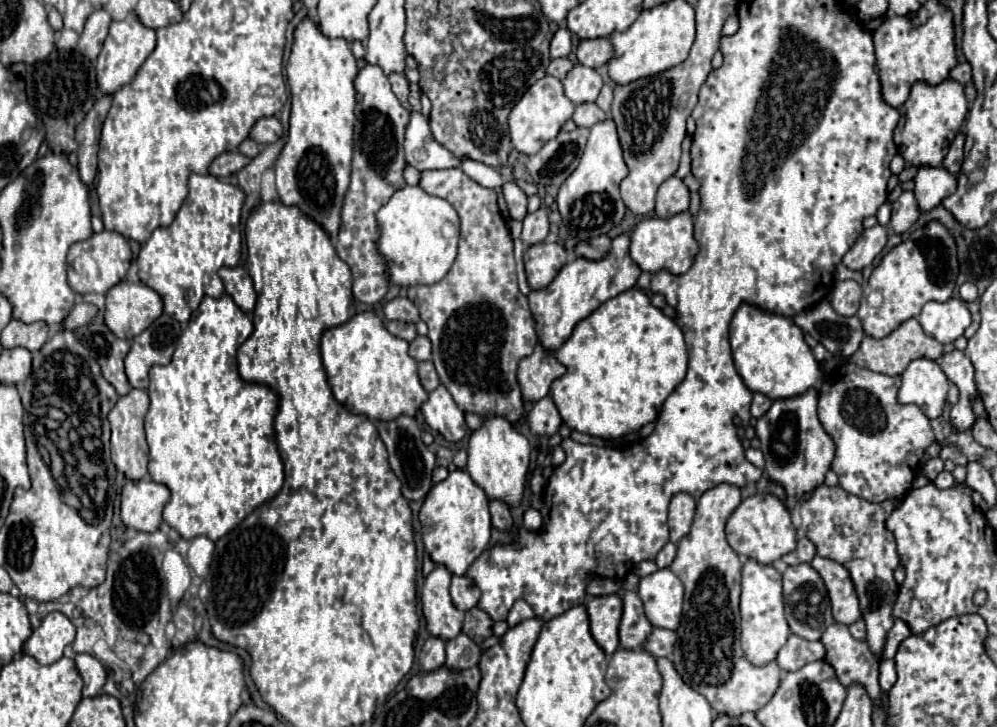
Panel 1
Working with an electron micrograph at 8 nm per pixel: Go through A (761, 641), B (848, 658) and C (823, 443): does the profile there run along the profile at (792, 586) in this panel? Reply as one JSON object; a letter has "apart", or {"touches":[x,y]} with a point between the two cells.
{"A":{"touches":[783,605]},"B":{"touches":[825,630]},"C":"apart"}

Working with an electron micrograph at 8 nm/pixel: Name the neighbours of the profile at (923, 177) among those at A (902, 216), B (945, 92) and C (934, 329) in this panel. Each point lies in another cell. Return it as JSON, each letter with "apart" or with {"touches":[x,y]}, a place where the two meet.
{"A":{"touches":[916,202]},"B":{"touches":[930,166]},"C":"apart"}

